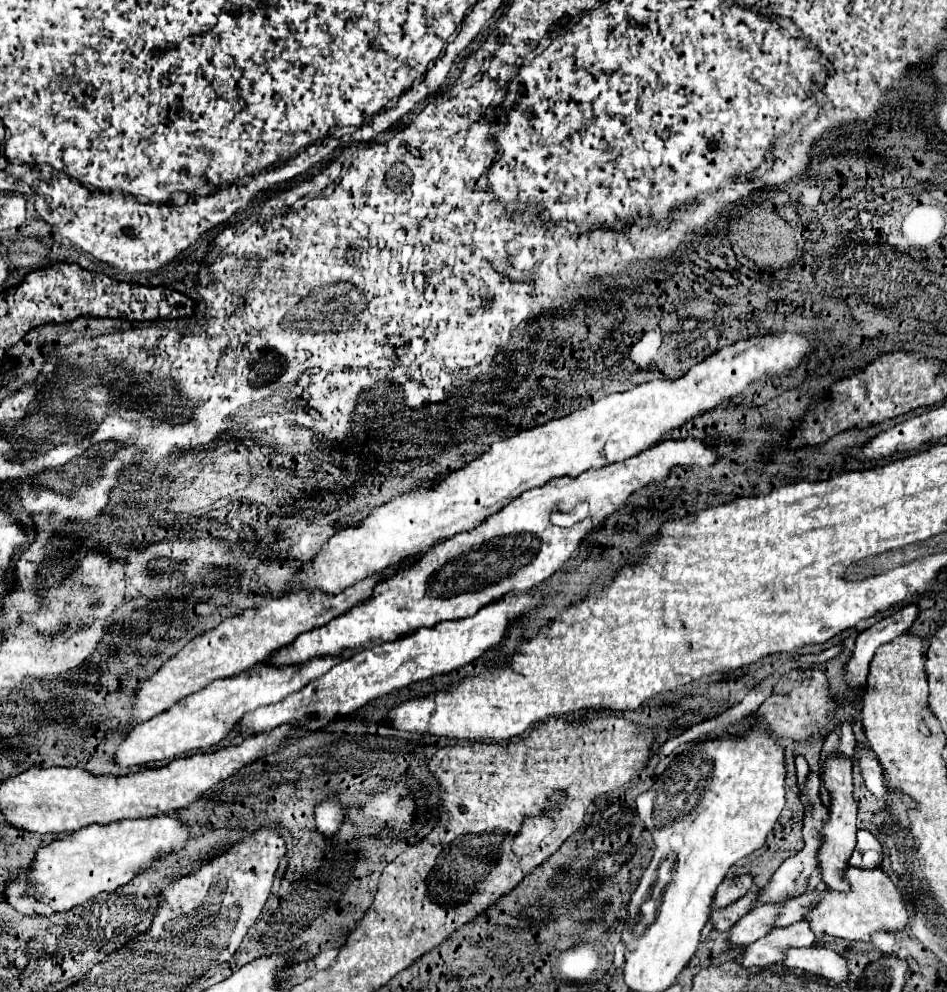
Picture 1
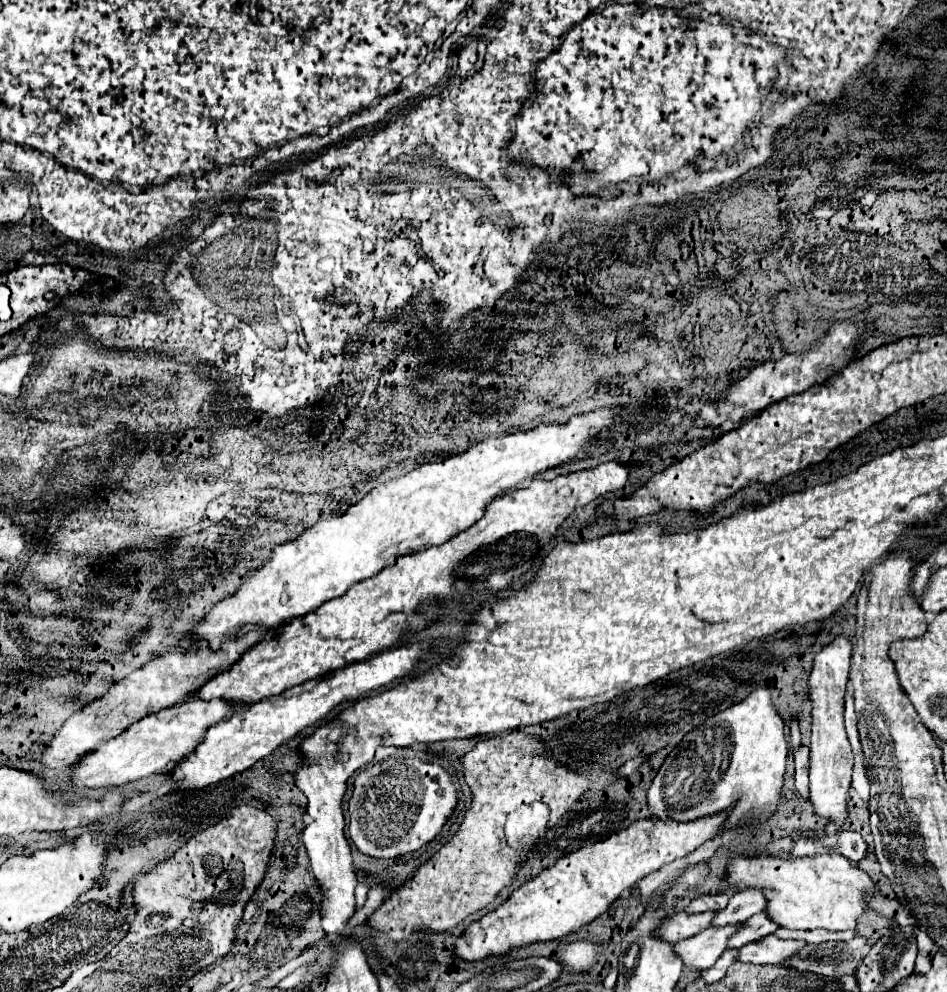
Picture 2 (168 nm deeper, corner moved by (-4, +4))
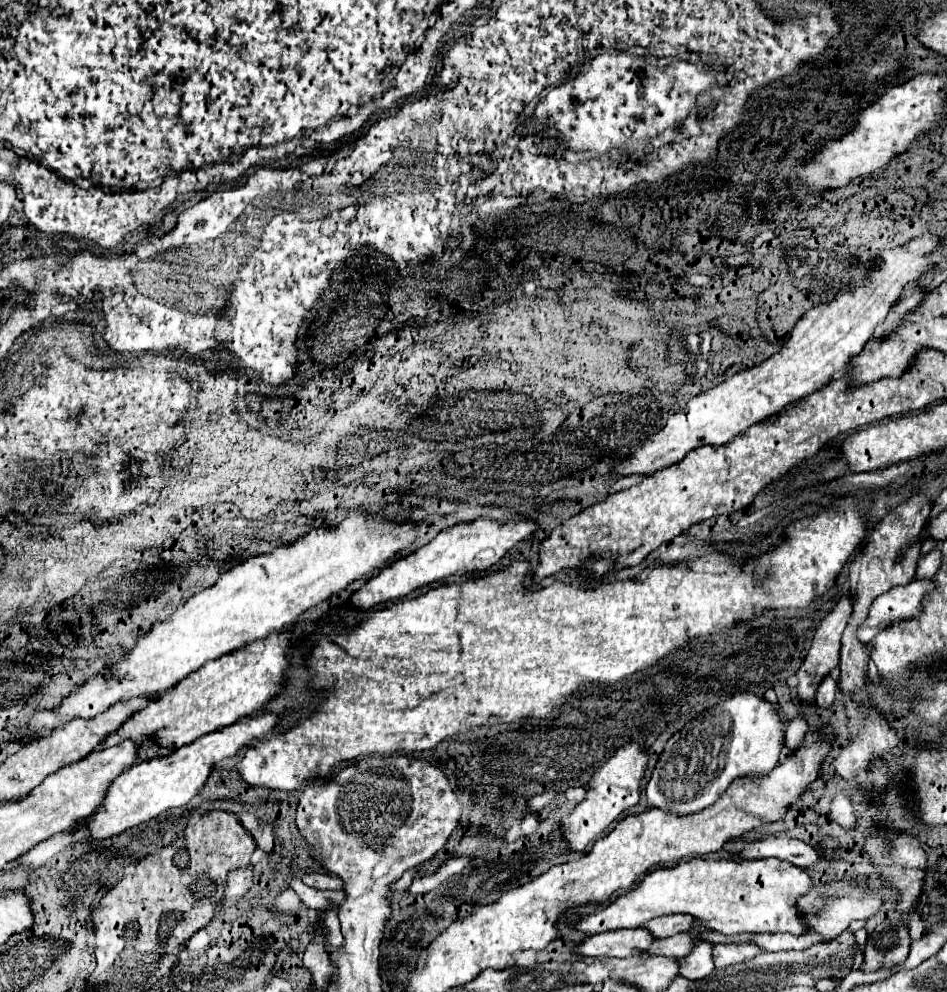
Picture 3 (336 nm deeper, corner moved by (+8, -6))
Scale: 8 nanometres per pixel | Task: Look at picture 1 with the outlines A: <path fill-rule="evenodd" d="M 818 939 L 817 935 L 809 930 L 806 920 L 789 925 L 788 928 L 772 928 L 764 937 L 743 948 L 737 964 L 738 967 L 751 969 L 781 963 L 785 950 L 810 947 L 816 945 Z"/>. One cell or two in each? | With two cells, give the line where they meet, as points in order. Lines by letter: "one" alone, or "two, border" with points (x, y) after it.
A: one

